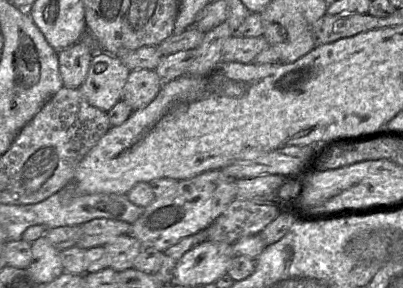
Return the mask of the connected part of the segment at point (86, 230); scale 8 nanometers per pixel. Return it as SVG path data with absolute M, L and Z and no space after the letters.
M98 218L81 225L81 237L76 246L90 249L104 246L121 235L131 234L131 224L116 219Z

